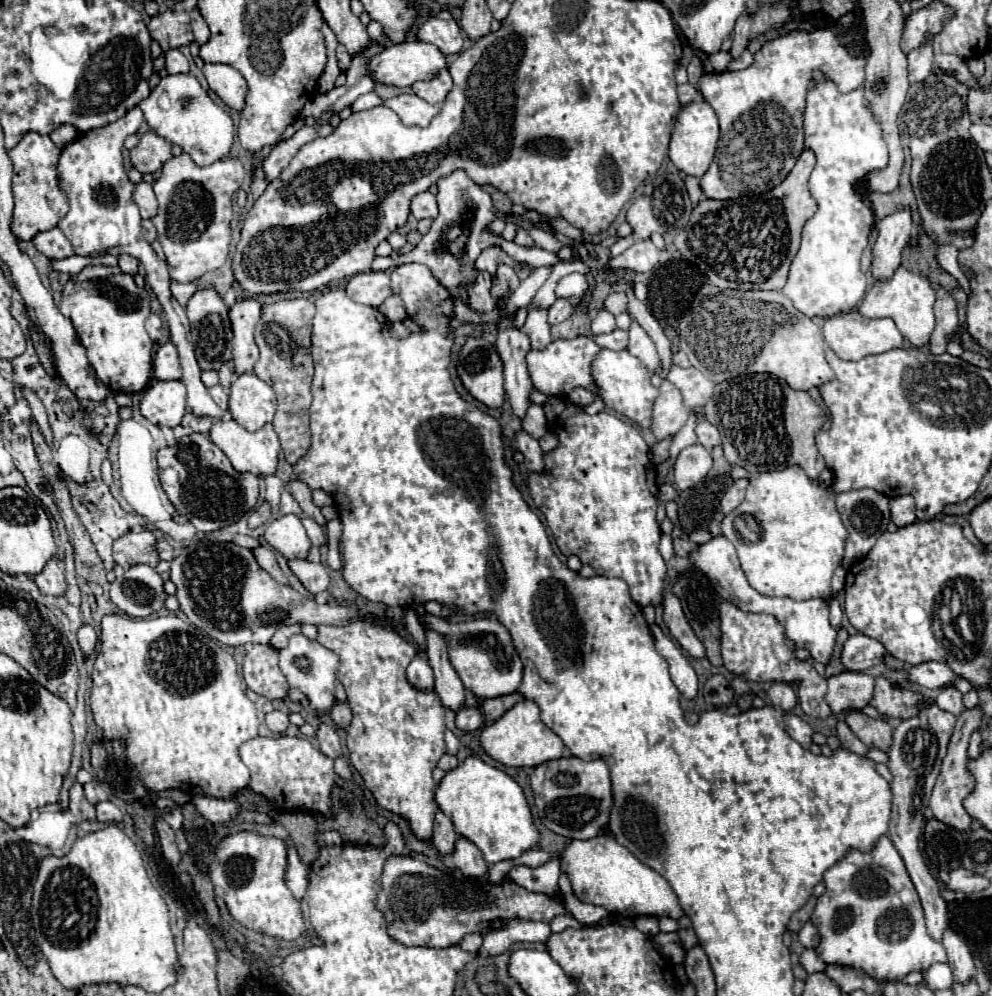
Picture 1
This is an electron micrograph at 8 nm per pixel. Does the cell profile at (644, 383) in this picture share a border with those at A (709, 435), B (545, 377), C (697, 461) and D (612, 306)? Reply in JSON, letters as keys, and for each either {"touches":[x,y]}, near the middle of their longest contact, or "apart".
{"A":"apart","B":{"touches":[590,371]},"C":"apart","D":"apart"}

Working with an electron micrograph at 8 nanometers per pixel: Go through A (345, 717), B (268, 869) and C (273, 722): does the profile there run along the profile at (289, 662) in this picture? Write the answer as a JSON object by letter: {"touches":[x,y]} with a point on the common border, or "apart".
{"A":{"touches":[331,708]},"B":"apart","C":"apart"}

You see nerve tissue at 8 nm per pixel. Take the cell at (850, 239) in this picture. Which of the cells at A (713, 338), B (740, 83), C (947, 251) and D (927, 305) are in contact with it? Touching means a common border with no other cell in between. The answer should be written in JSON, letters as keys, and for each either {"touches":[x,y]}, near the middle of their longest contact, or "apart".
{"A":{"touches":[795,307]},"B":{"touches":[802,116]},"C":"apart","D":{"touches":[863,296]}}

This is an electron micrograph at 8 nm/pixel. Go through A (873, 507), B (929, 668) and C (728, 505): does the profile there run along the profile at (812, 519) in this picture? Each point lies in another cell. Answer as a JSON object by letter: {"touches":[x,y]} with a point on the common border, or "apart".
{"A":{"touches":[843,525]},"B":"apart","C":{"touches":[741,500]}}

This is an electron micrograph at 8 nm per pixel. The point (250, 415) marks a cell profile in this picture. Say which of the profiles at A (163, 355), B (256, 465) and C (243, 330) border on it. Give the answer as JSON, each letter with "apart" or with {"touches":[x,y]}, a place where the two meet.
{"A":"apart","B":{"touches":[248,429]},"C":{"touches":[243,373]}}

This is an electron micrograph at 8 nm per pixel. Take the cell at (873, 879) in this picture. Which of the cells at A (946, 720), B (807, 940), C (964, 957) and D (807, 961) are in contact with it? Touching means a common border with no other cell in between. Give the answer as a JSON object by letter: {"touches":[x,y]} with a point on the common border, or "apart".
{"A":{"touches":[914,889]},"B":{"touches":[817,931]},"C":{"touches":[945,951]},"D":{"touches":[819,958]}}

